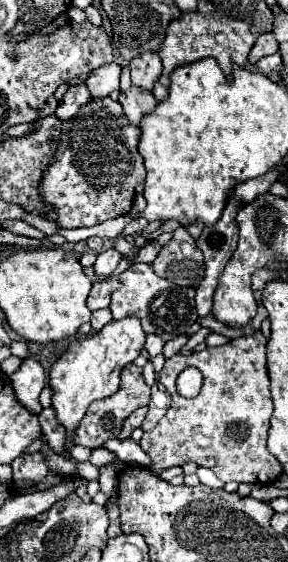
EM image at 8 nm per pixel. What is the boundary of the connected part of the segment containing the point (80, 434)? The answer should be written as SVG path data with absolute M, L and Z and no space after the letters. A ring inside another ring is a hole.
M135 363L133 365L125 365L125 369L121 371L121 387L119 387L119 391L115 395L107 397L107 399L93 401L93 405L89 405L85 417L81 419L81 425L73 431L73 443L89 447L89 449L101 447L103 441L113 439L113 437L119 435L119 431L123 427L123 421L131 415L131 411L147 405L149 397L151 397L151 389L145 385L141 369Z

